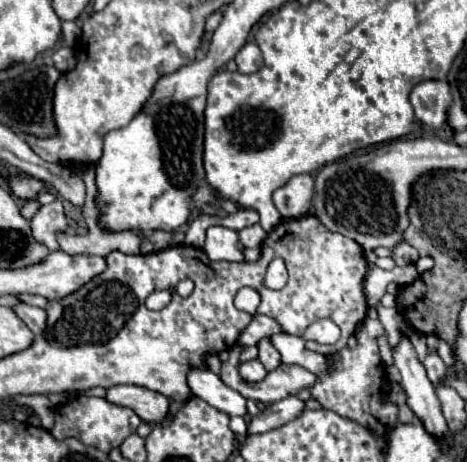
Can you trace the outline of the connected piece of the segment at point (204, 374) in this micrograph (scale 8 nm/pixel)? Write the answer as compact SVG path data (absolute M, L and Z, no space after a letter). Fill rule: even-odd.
M189 366L187 372L187 384L193 392L193 396L199 396L213 408L229 414L229 416L245 416L245 398L227 388L217 374L213 374L207 366Z

